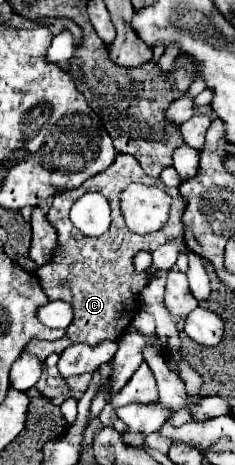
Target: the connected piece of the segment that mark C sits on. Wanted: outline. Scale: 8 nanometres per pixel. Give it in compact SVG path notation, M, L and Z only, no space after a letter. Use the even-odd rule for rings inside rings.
M118 154L116 160L100 174L88 178L80 188L76 190L64 190L58 192L54 196L54 202L50 206L48 212L48 222L56 228L58 232L58 246L56 252L52 254L52 260L44 266L40 266L36 270L40 284L48 296L48 300L62 300L68 302L74 308L74 320L72 324L66 328L66 336L54 342L48 340L30 340L24 348L24 352L36 356L40 362L44 362L50 354L60 354L62 350L66 350L72 344L88 344L88 346L96 346L104 340L112 340L116 342L128 328L128 324L134 320L136 310L140 306L140 290L146 286L151 280L151 276L146 276L144 272L134 272L132 266L132 258L140 252L140 250L156 250L160 244L166 244L170 240L182 238L184 236L184 228L182 228L182 212L184 212L184 200L178 194L178 188L165 187L165 191L171 197L170 218L164 224L162 230L158 230L154 236L138 236L134 232L128 232L128 226L124 224L124 216L122 212L116 208L116 200L120 196L120 192L132 184L156 184L158 188L164 188L164 184L158 178L150 178L140 164L136 164L134 156L124 156ZM86 192L100 192L112 208L112 226L110 230L100 236L100 238L88 238L82 236L74 224L68 218L70 206L74 204L74 200Z

